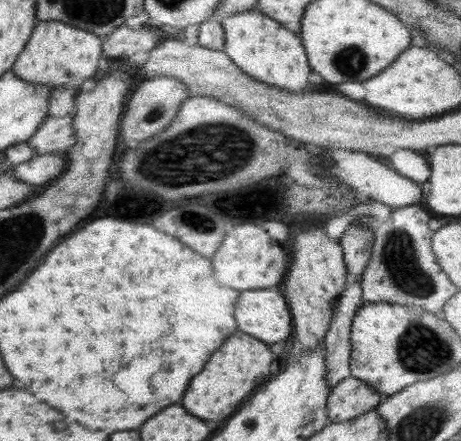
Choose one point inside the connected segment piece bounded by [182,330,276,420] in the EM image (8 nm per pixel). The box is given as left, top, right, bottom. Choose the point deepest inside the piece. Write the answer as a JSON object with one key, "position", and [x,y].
{"position":[215,394]}

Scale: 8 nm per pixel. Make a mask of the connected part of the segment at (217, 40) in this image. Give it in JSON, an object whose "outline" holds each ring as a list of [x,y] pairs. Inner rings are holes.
{"outline":[[[257,6],[244,12],[235,12],[226,18],[202,22],[198,42],[203,47],[224,51],[242,72],[277,88],[306,92],[312,90],[312,82],[318,82],[314,78],[316,74],[310,70],[301,37],[284,28],[277,20],[262,14]]]}

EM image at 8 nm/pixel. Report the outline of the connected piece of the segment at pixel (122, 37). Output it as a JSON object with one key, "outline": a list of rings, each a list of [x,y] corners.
{"outline":[[[124,24],[103,38],[101,52],[112,58],[130,57],[140,50],[148,52],[160,44],[160,36],[164,32],[157,26],[132,30]]]}

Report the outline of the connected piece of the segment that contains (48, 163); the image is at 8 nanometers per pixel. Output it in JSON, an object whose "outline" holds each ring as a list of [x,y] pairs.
{"outline":[[[36,154],[30,160],[12,167],[18,180],[32,186],[47,186],[66,170],[65,154]]]}

